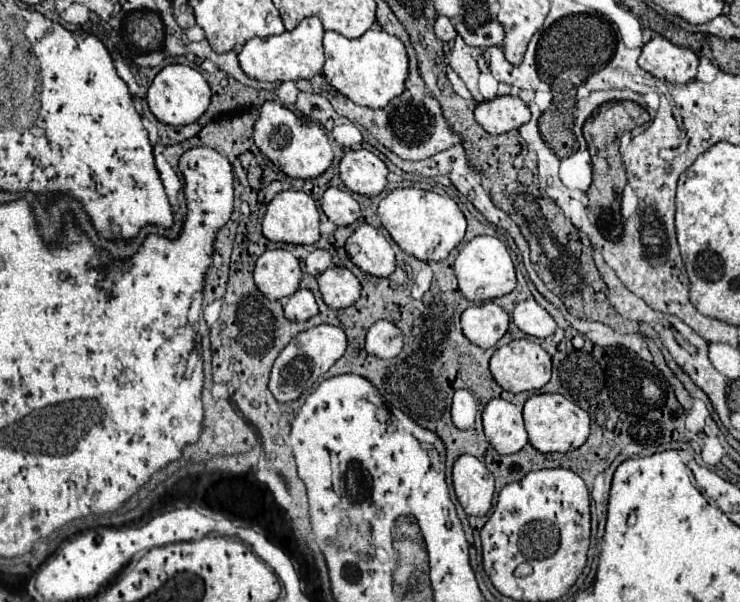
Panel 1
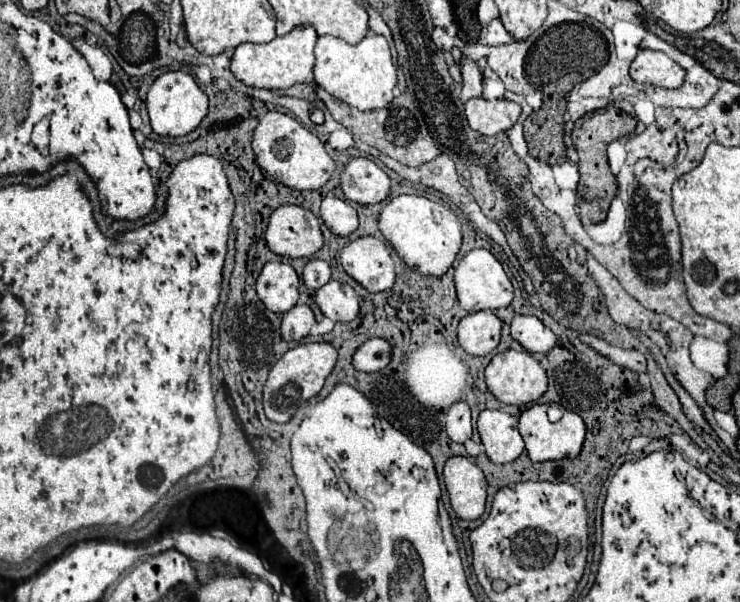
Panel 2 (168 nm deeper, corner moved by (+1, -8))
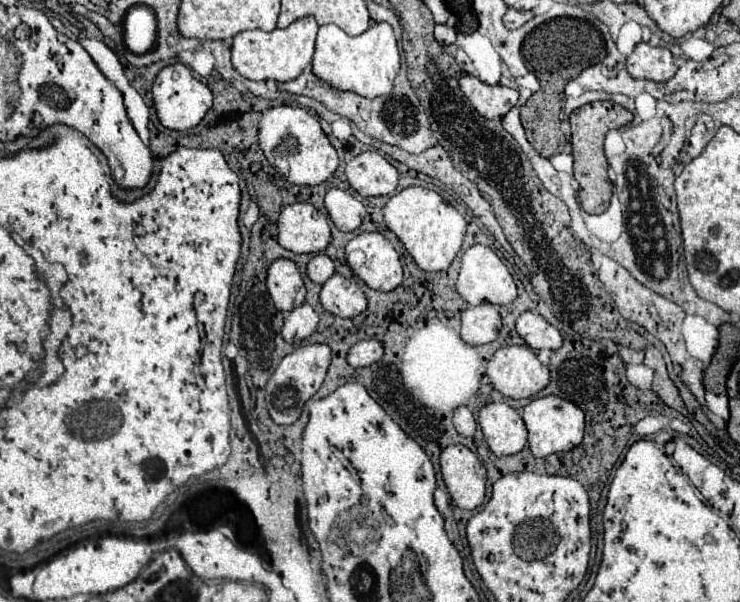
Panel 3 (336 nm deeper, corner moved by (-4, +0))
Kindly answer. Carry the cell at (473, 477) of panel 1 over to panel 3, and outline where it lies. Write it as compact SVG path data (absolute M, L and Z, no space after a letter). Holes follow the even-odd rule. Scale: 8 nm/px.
M454 444L440 454L440 472L446 488L458 508L474 510L485 500L486 469L462 444Z

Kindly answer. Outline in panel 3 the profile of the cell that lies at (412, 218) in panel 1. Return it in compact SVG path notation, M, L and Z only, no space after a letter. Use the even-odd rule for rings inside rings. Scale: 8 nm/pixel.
M404 188L394 194L384 206L384 220L386 226L400 238L414 262L426 272L448 270L466 234L464 216L440 194L428 188Z

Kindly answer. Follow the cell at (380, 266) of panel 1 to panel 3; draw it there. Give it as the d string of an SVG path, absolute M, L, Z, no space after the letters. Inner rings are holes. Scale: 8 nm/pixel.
M362 232L346 244L346 260L352 272L372 290L392 292L402 284L400 256L380 232Z

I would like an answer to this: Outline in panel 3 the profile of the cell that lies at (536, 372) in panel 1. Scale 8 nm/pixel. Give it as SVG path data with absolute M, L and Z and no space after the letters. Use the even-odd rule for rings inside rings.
M502 346L486 370L492 386L508 398L532 398L550 382L550 370L528 346Z

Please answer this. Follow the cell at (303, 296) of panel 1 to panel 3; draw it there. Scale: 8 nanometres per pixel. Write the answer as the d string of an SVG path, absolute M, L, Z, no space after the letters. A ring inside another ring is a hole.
M302 304L296 310L286 314L286 322L282 326L282 338L288 344L300 344L304 338L314 334L318 328L318 314L310 304Z

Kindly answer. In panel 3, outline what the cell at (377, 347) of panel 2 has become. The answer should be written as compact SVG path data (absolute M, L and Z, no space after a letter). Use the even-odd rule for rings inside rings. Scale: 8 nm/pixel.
M362 340L358 344L354 344L346 356L346 362L352 368L360 368L360 366L370 366L374 362L378 362L384 354L384 348L378 340Z

